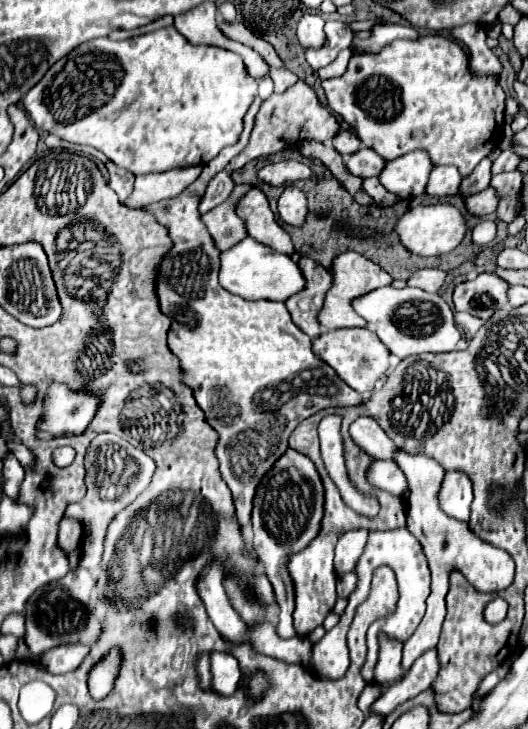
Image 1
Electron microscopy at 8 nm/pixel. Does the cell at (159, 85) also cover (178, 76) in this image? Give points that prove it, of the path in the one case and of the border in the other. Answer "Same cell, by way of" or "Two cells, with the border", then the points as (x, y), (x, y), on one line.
Same cell, by way of (168, 78)

